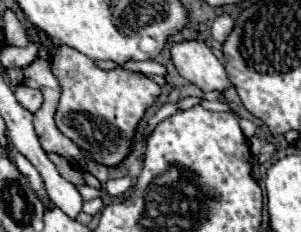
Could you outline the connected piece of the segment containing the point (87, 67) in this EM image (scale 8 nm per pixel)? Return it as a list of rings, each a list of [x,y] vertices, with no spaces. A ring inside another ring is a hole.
[[[32,27],[26,31],[30,43],[38,43],[38,57],[50,63],[52,73],[56,75],[62,93],[56,107],[56,127],[62,135],[66,135],[74,145],[88,153],[90,161],[116,167],[120,165],[132,151],[132,141],[136,135],[136,127],[144,115],[144,111],[156,103],[162,89],[150,77],[130,71],[124,67],[116,67],[104,71],[96,67],[92,59],[82,55],[80,51],[60,45],[52,49],[52,41],[38,29]],[[88,129],[92,129],[92,141],[88,141]]]

